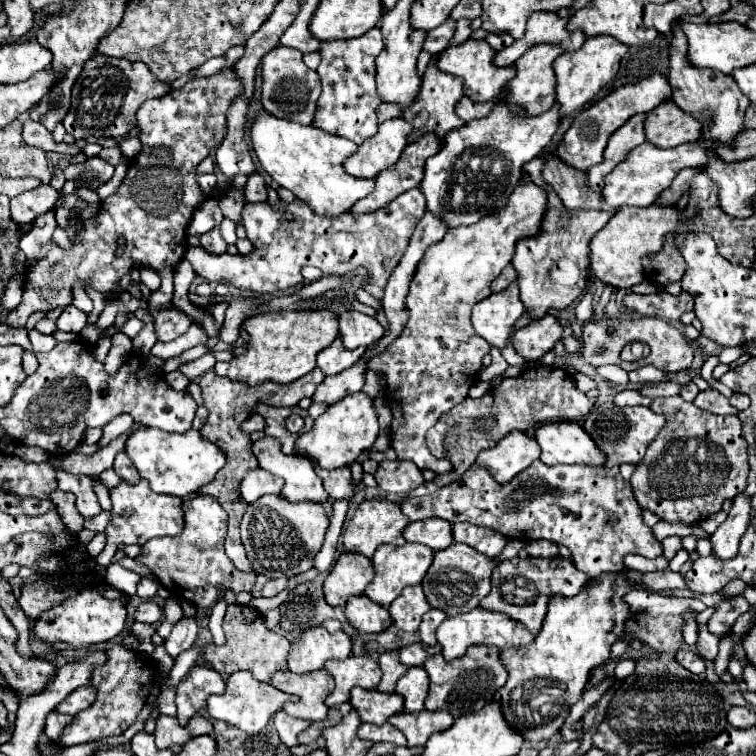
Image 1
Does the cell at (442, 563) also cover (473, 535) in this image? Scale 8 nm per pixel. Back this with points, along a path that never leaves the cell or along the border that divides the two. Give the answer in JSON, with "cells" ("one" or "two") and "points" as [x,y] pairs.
{"cells":"two","points":[[454,543],[467,544],[467,546],[471,546],[471,548],[474,548],[482,555],[496,558]]}

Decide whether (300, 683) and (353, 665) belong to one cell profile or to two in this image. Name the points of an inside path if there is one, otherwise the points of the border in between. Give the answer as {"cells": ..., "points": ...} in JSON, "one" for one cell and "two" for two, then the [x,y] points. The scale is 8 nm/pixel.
{"cells":"two","points":[[324,669],[333,676],[335,681],[335,689],[326,699],[326,705],[330,707]]}

